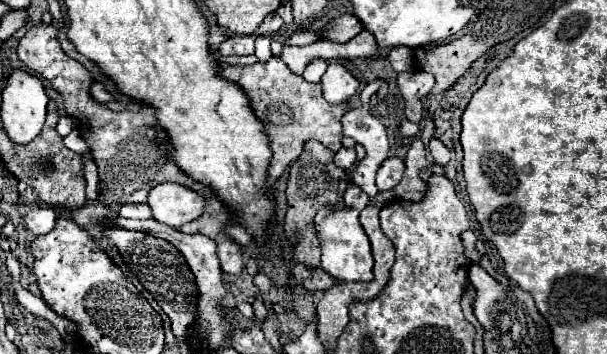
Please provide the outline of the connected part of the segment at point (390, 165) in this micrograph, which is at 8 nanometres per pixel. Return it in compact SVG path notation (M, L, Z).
M387 158L381 164L381 170L377 172L377 188L381 192L393 190L399 184L403 172L405 172L405 162L401 158Z

